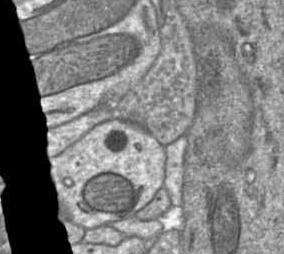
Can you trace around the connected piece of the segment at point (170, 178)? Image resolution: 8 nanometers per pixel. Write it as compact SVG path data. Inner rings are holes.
M185 135L164 146L166 151L164 187L171 205L182 205L182 187L184 181L184 157L188 144Z

